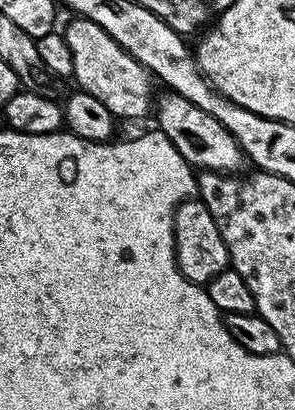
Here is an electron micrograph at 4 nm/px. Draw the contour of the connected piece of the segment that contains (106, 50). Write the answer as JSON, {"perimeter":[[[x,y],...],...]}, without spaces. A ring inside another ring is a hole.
{"perimeter":[[[81,18],[71,19],[71,24],[64,28],[68,50],[72,50],[73,83],[81,91],[92,94],[99,102],[108,106],[116,118],[134,120],[151,111],[155,85],[150,71],[143,64],[136,62],[132,54],[124,51],[96,22]],[[151,84],[151,85],[150,85]],[[154,92],[154,93],[153,93]],[[151,95],[151,96],[150,96]]]}

